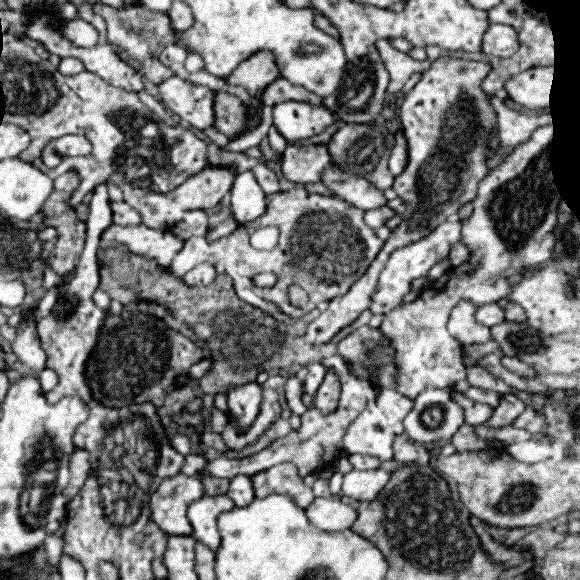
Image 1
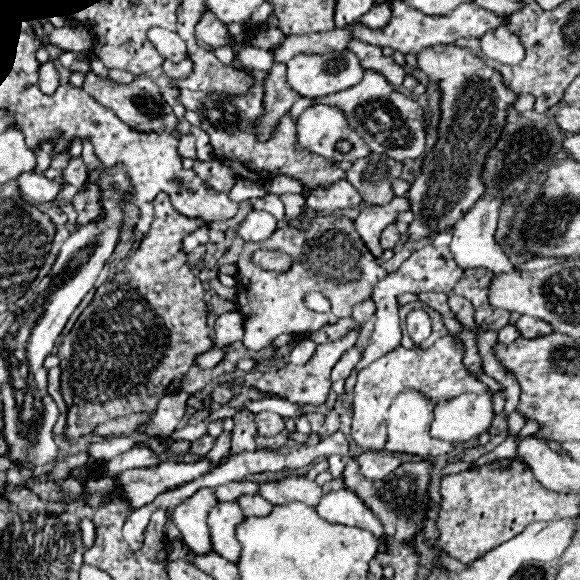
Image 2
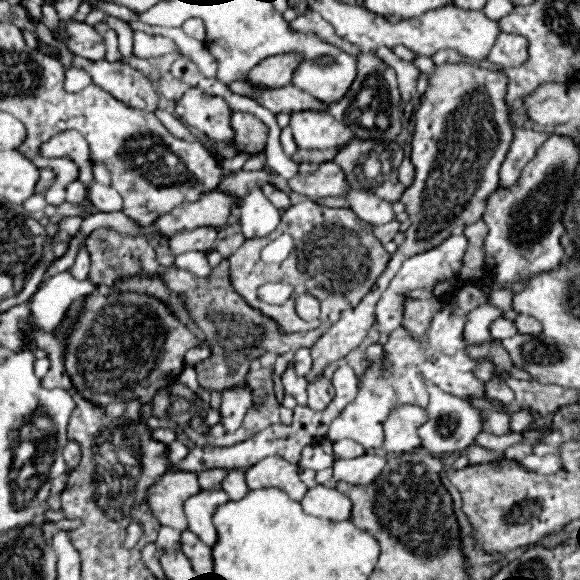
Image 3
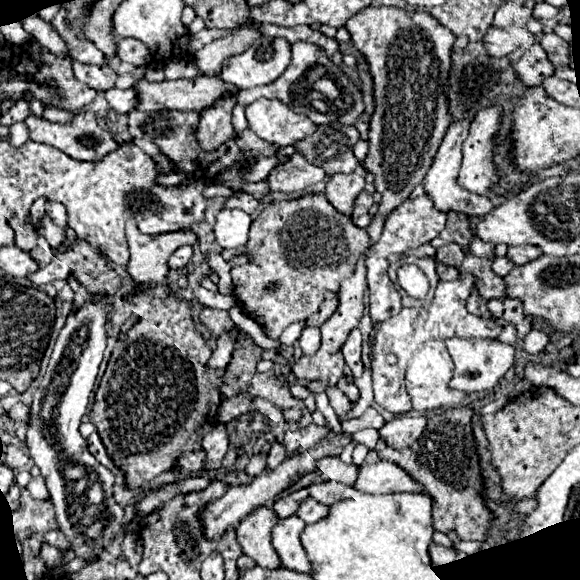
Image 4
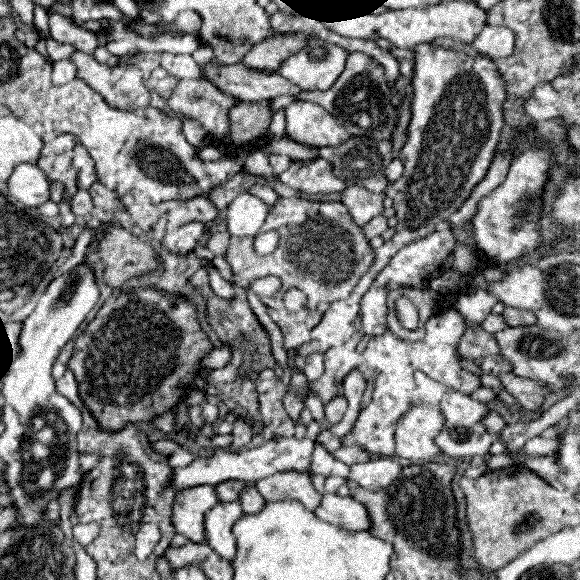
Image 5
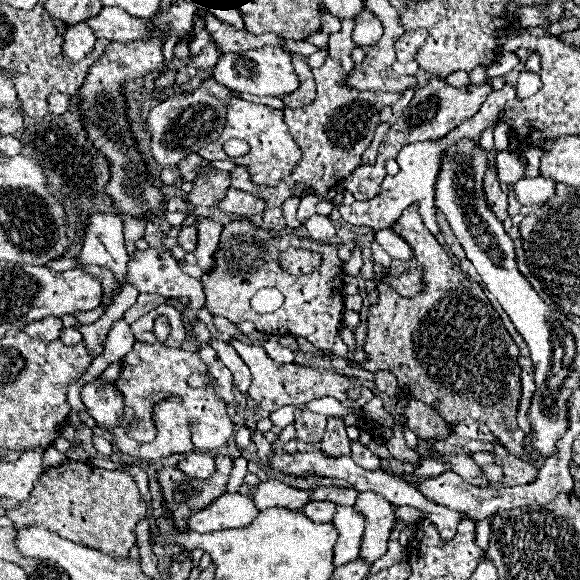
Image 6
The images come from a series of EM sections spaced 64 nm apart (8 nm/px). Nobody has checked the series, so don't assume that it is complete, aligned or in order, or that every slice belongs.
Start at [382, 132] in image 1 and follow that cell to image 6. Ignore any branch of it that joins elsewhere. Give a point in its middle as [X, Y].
[208, 184]

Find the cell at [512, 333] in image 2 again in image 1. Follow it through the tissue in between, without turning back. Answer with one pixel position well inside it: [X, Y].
[490, 315]

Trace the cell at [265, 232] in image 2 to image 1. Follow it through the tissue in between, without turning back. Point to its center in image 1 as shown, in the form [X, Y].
[248, 199]

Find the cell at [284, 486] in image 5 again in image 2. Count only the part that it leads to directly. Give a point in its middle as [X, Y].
[288, 489]

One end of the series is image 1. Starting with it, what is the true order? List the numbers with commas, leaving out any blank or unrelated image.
1, 3, 5, 4, 2, 6

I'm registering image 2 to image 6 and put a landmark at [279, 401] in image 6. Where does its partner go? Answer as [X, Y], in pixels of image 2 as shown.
[300, 401]

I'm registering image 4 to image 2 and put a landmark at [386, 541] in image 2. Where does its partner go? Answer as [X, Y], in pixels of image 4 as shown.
[438, 500]

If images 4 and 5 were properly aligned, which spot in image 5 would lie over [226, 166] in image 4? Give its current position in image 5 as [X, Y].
[256, 156]

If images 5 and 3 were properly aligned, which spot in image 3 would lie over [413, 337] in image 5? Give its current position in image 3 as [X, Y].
[424, 345]

